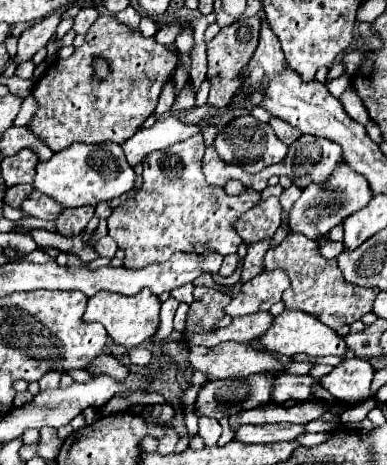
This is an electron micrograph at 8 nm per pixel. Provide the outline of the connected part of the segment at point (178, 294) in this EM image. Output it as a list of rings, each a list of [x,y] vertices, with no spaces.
[[[186,283],[186,285],[182,285],[182,287],[178,287],[170,293],[174,299],[178,299],[180,302],[187,303],[191,305],[193,302],[193,291],[194,291],[194,283]]]

